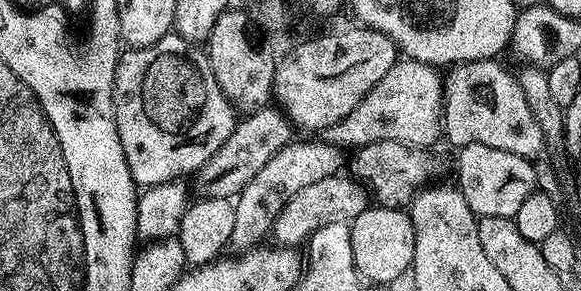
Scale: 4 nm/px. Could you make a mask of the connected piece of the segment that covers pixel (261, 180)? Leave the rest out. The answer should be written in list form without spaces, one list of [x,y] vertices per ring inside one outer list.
[[[319,139],[312,142],[304,141],[300,145],[288,144],[276,155],[272,155],[272,159],[268,159],[268,163],[260,167],[260,172],[253,177],[252,183],[243,187],[233,202],[234,222],[230,232],[229,248],[235,249],[235,254],[238,255],[257,250],[262,239],[271,236],[281,209],[294,195],[299,194],[304,187],[319,182],[320,179],[328,179],[329,176],[337,174],[341,170],[341,165],[343,168],[342,153],[343,150],[339,146]]]

